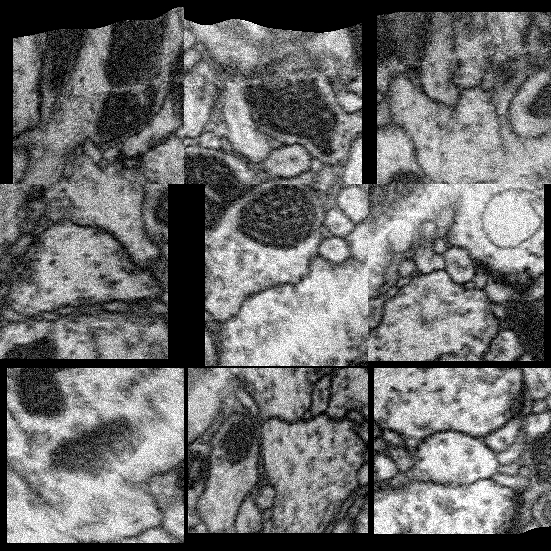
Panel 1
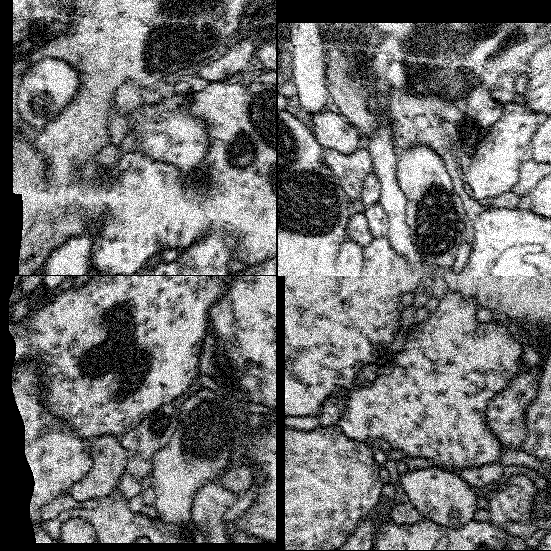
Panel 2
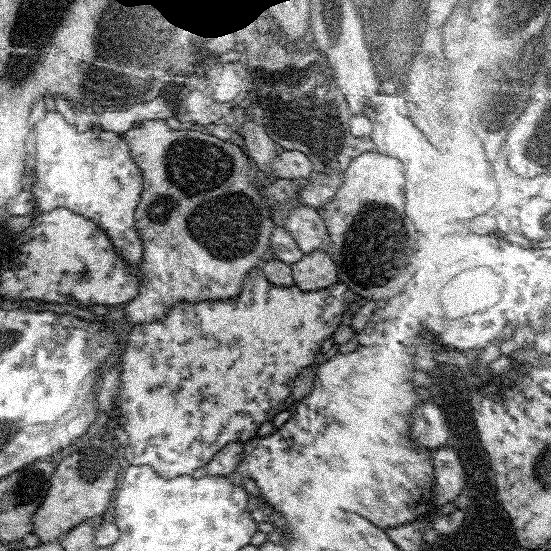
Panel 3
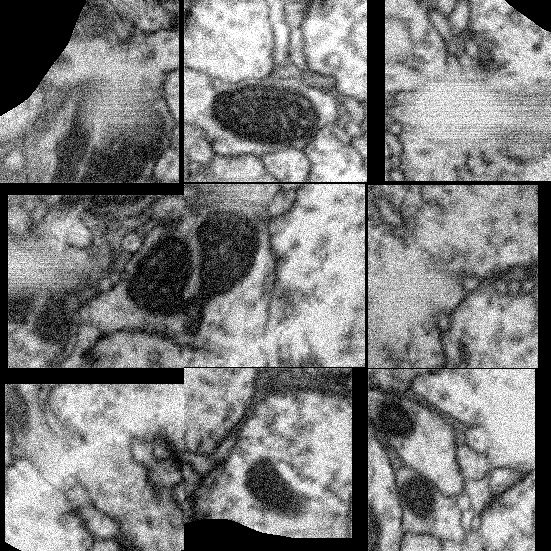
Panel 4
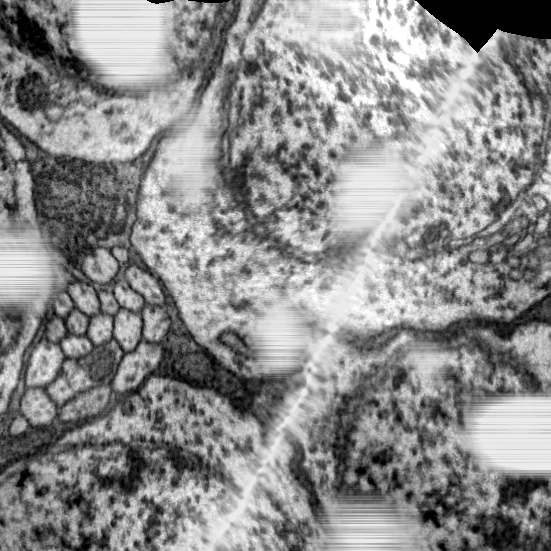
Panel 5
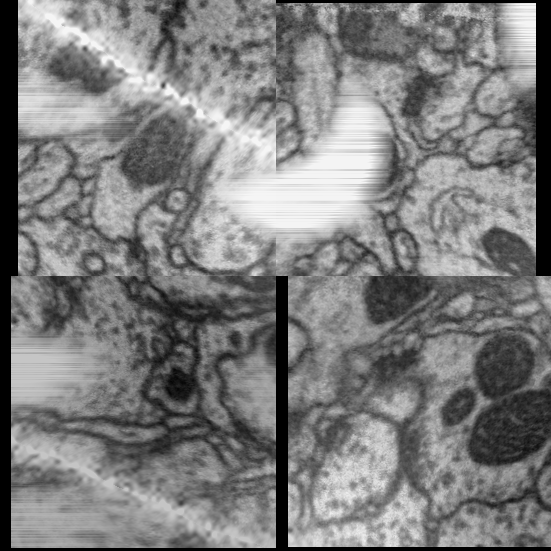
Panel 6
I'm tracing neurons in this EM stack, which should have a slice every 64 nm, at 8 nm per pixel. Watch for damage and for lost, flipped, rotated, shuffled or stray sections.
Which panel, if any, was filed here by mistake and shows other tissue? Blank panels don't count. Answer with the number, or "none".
5

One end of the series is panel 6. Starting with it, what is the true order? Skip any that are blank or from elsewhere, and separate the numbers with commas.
6, 2, 1, 3, 4

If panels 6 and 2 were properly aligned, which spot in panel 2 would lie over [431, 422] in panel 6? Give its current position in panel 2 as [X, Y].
[216, 163]

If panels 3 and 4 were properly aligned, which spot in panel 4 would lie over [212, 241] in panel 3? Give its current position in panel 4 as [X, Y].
[237, 270]

